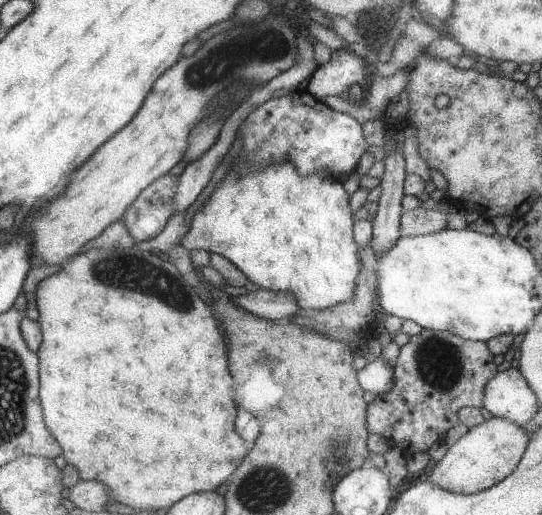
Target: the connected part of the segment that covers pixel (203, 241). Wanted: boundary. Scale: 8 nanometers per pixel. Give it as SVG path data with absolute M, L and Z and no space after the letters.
M275 161L275 165L251 171L243 177L237 177L229 168L220 186L213 189L195 211L189 231L177 243L188 252L203 249L228 259L253 285L273 292L291 293L301 309L325 309L337 303L347 303L353 297L359 273L359 247L351 235L349 197L337 180L321 173L301 177L289 161Z

